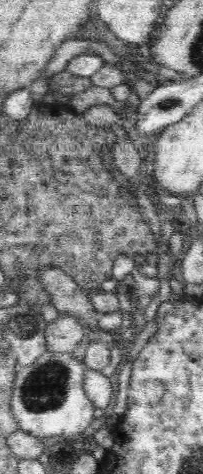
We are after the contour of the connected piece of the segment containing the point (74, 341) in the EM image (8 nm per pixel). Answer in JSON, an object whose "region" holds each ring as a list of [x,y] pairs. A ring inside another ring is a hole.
{"region":[[[66,313],[59,315],[44,329],[47,340],[46,351],[49,354],[71,354],[85,337],[85,328],[78,317]]]}

